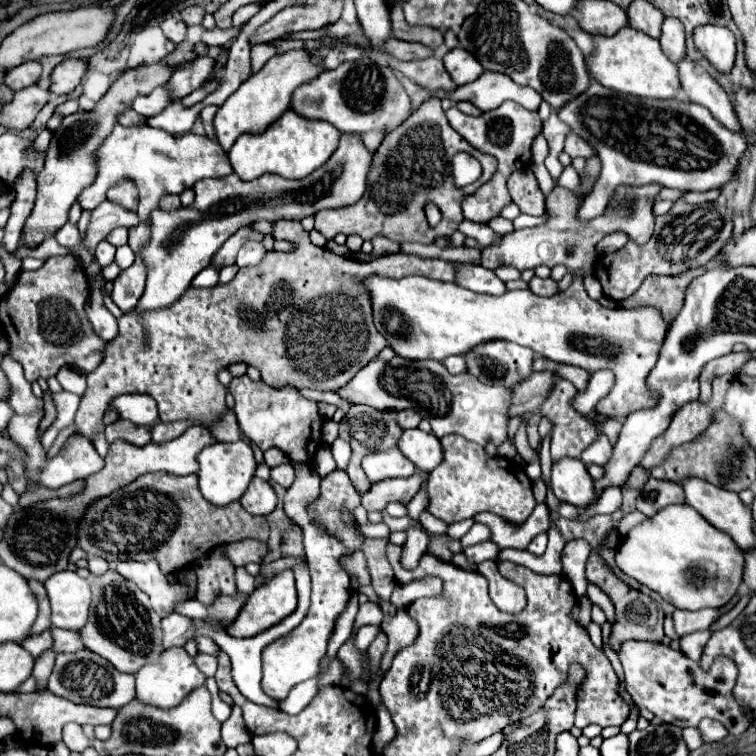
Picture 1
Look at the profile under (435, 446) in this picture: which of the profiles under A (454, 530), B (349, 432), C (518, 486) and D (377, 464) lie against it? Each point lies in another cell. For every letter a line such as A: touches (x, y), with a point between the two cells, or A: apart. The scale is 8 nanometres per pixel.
A: apart
B: touches (399, 437)
C: touches (443, 456)
D: touches (407, 457)

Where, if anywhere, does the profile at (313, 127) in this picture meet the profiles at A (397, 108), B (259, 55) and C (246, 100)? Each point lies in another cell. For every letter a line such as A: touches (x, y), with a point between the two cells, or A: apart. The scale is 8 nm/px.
A: touches (317, 120)
B: apart
C: touches (257, 133)

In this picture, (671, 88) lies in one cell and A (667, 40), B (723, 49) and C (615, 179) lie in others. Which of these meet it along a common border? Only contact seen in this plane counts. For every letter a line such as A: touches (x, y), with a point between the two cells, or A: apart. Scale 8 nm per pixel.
A: touches (663, 52)
B: apart
C: touches (631, 94)

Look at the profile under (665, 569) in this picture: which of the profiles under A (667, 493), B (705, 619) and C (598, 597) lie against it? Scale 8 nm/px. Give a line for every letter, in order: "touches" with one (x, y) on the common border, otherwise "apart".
A: touches (666, 506)
B: touches (697, 610)
C: apart

